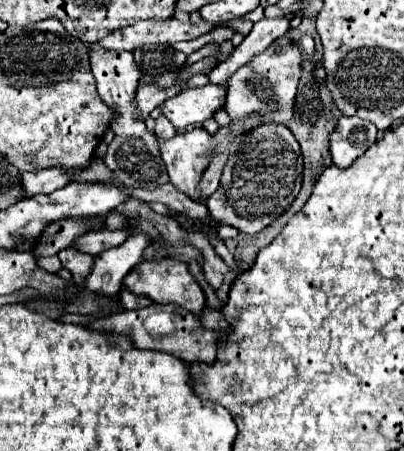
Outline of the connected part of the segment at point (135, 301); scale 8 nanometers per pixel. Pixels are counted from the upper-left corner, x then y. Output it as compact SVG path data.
M123 289L123 291L119 293L119 301L121 301L121 305L123 305L125 309L141 309L141 307L151 305L151 301L149 301L147 297L133 295L133 293L127 291L127 289Z

